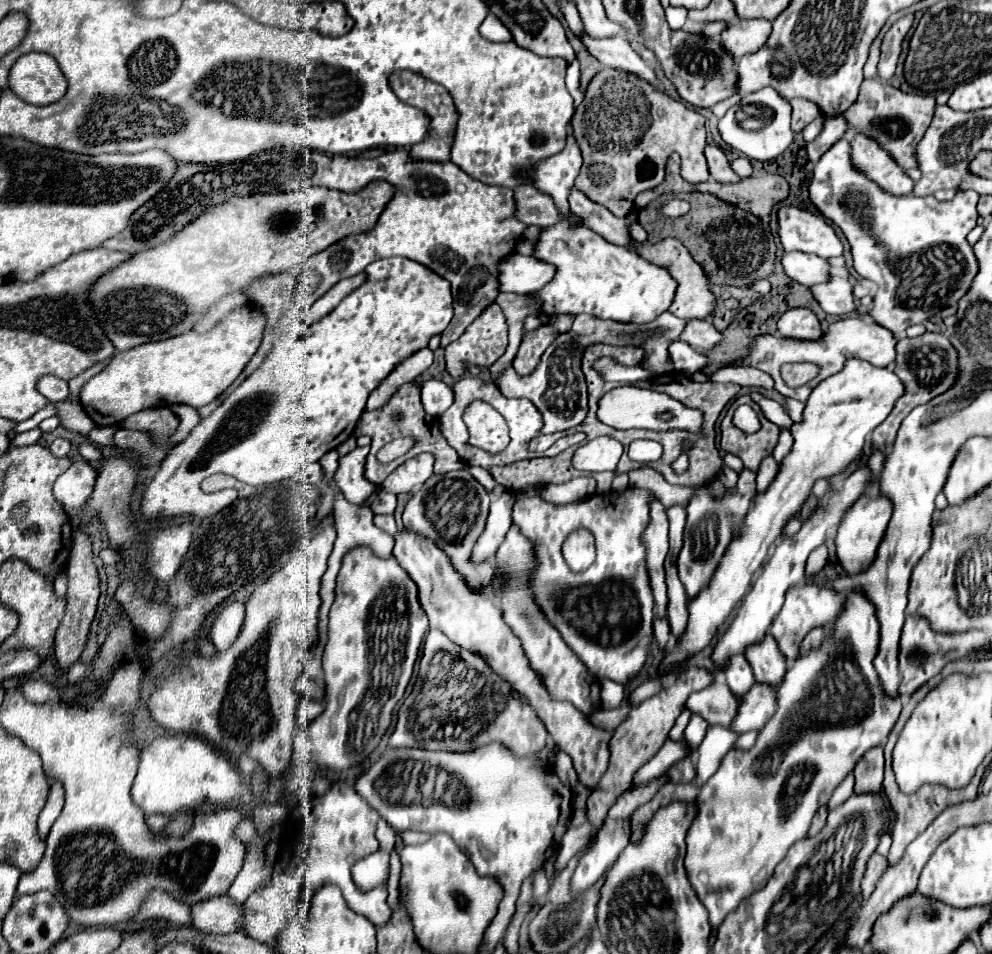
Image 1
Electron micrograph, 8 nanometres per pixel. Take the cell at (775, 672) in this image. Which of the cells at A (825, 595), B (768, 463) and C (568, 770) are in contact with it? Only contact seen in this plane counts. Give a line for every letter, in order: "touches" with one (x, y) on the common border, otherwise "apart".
A: touches (778, 647)
B: apart
C: apart

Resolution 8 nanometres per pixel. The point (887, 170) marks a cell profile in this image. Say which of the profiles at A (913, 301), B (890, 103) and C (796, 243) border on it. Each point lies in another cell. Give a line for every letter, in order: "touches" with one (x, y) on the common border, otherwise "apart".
A: touches (872, 179)
B: touches (881, 147)
C: apart

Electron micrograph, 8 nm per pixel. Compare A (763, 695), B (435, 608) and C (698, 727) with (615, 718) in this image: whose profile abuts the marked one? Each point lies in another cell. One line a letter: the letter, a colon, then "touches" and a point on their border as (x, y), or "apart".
A: apart
B: touches (597, 727)
C: apart

